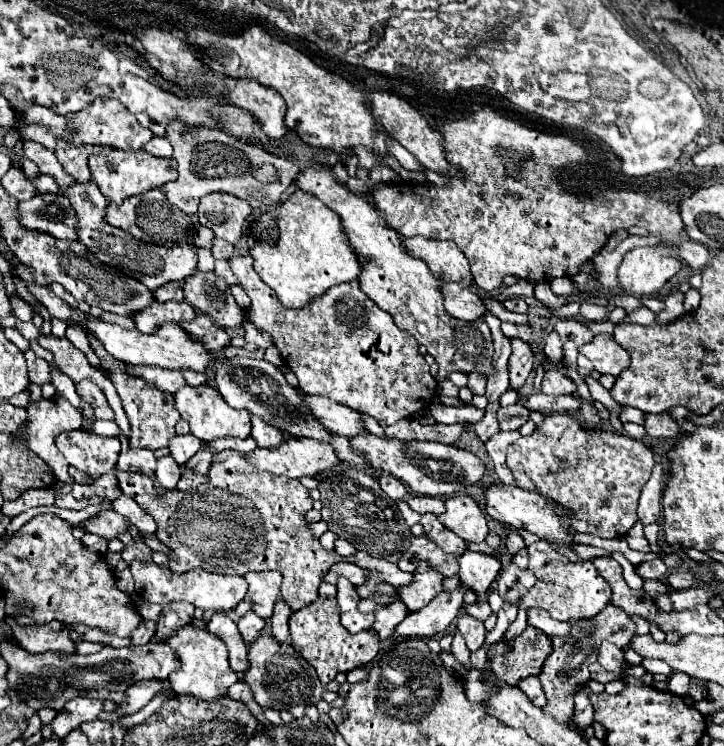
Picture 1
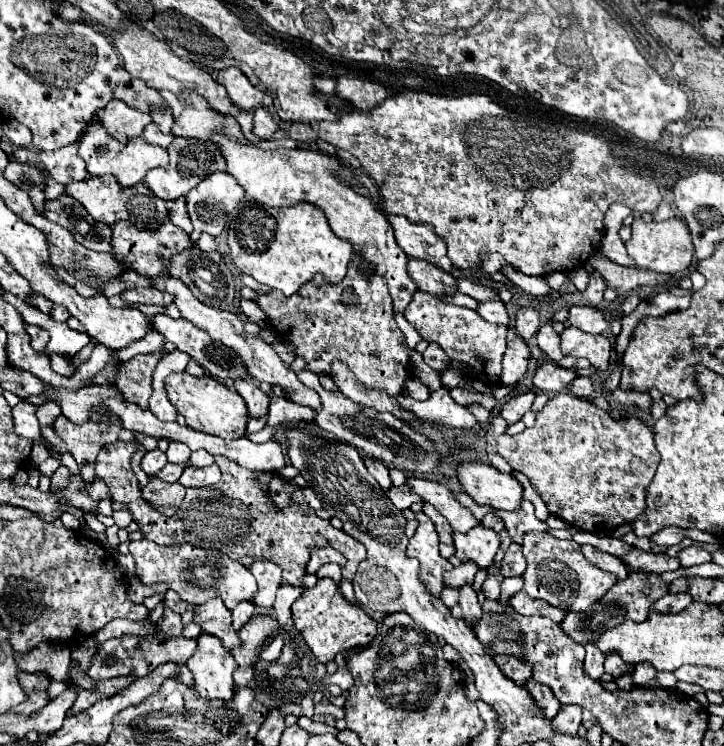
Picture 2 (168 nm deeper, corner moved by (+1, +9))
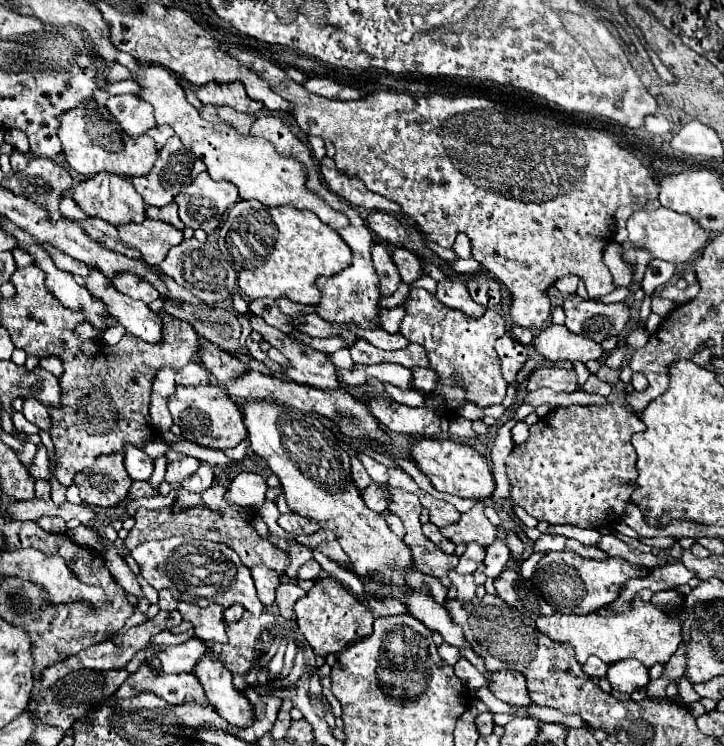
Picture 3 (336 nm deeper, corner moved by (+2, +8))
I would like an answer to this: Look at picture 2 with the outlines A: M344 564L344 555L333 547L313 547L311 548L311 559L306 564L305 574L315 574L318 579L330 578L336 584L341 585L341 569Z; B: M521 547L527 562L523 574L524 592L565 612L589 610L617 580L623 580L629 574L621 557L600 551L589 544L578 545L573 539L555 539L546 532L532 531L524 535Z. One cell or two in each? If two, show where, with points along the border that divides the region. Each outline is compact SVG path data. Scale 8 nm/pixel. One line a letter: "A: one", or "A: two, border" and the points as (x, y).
A: two, border (341, 566), (334, 561), (326, 562), (315, 573)
B: two, border (581, 546), (580, 552), (588, 560), (604, 571), (609, 571), (617, 579)

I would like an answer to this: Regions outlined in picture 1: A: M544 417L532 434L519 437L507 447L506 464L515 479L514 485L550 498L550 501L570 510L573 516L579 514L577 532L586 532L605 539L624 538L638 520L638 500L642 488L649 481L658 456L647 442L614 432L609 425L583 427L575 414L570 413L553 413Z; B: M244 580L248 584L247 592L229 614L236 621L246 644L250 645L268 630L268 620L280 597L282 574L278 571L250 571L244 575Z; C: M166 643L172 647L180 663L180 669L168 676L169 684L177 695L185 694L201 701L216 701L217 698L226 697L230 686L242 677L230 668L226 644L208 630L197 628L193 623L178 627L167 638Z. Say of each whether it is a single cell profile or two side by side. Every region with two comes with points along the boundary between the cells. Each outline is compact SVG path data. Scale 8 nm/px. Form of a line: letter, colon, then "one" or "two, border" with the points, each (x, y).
A: one
B: two, border (267, 620), (252, 611), (247, 611), (236, 621)
C: one

